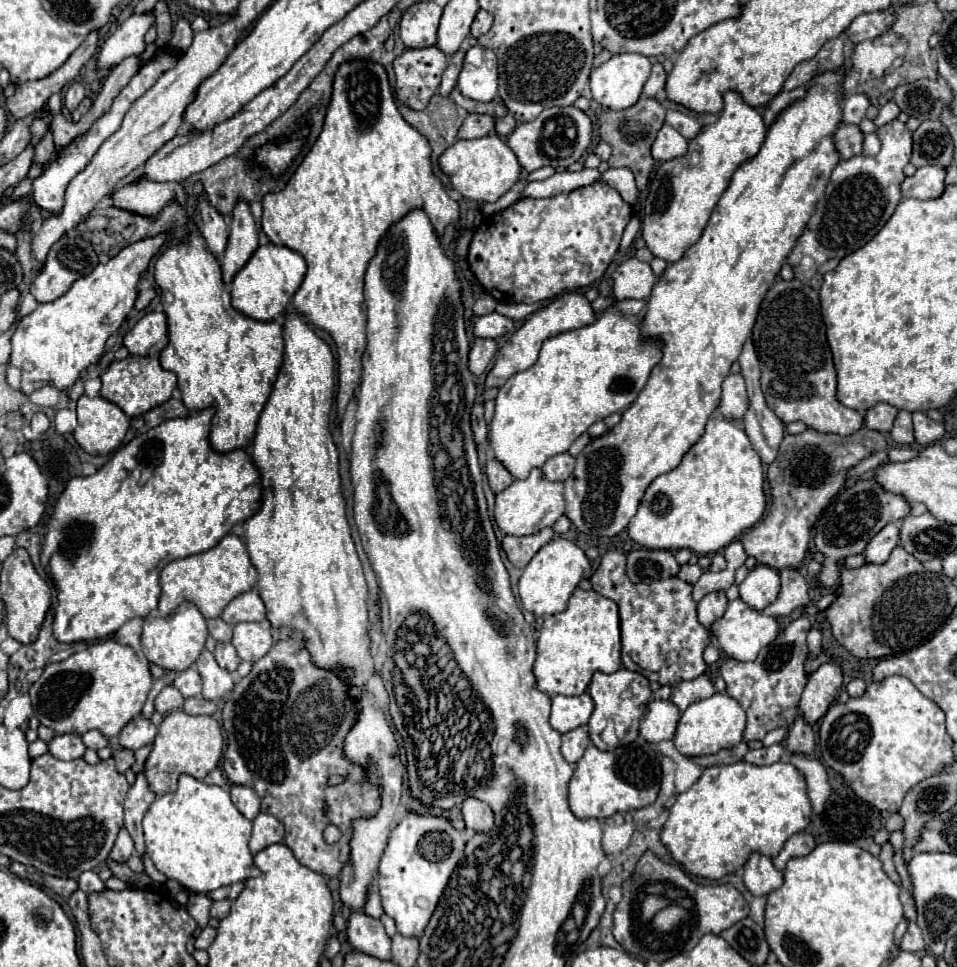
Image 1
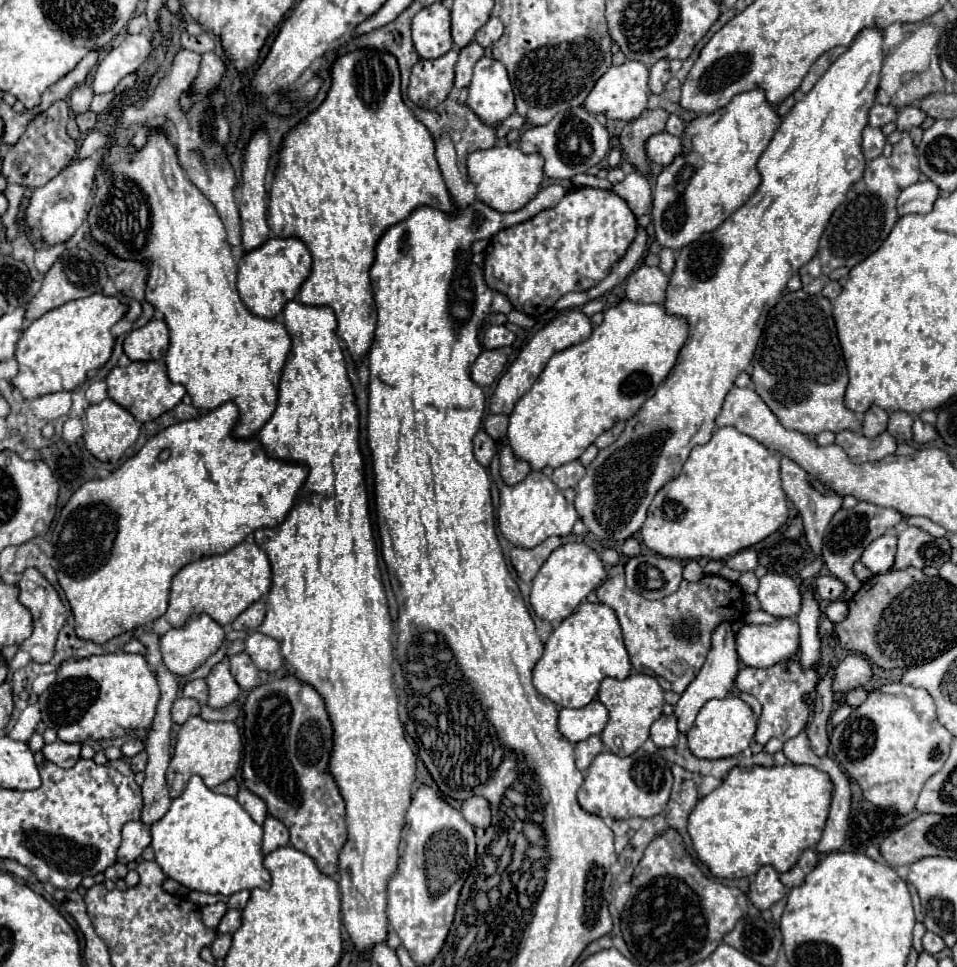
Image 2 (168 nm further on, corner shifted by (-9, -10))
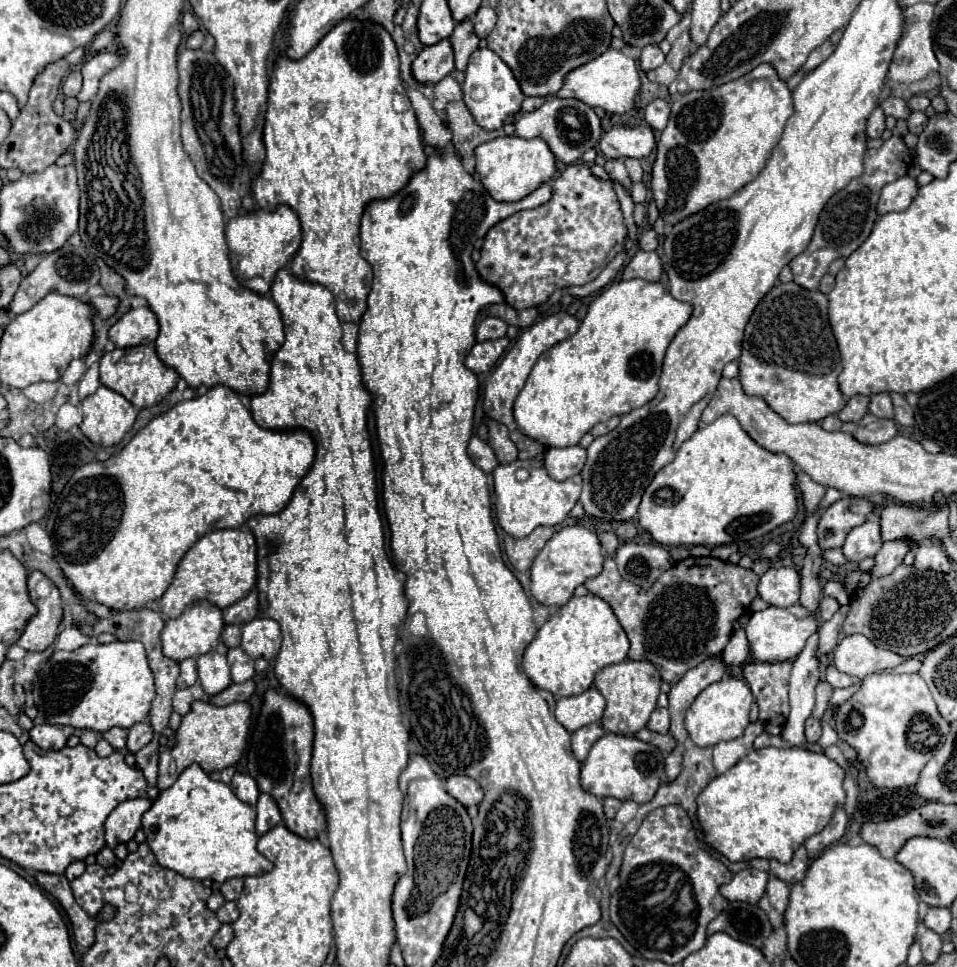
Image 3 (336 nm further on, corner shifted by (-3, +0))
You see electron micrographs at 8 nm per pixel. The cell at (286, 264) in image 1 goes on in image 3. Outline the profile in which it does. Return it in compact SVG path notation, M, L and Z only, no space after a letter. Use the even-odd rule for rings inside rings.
M279 205L277 211L251 211L251 213L241 213L235 219L227 223L225 229L227 235L227 245L229 245L229 257L231 257L231 267L235 279L259 293L267 295L277 271L285 269L287 263L293 259L301 245L301 225L295 215L295 211L287 205Z

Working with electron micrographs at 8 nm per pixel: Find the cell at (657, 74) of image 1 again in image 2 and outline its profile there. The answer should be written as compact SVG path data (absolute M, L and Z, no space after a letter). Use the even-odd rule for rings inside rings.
M661 59L659 63L655 63L649 69L649 89L651 93L663 93L665 83L671 79L671 71L669 71L669 61Z

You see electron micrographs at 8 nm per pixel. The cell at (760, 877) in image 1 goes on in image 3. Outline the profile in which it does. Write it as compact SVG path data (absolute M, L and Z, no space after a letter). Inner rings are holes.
M743 869L739 871L731 883L721 887L721 895L729 901L745 901L745 903L757 903L761 895L767 889L769 873L757 871L757 869Z

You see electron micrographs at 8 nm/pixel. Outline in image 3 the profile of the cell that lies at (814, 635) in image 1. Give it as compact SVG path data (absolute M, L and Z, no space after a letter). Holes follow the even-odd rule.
M809 717L805 723L805 735L809 743L817 743L821 737L821 723L815 717Z

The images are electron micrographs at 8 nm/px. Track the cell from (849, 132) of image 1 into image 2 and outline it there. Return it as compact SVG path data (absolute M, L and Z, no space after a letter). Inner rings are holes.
M865 127L863 131L863 153L865 159L871 161L883 153L883 147L887 143L887 137L881 133L879 127Z

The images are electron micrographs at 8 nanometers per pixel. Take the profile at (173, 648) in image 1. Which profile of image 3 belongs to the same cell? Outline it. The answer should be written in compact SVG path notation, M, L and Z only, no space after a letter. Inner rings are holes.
M199 601L189 605L177 619L171 619L165 623L161 631L161 645L163 645L163 655L173 659L173 661L183 661L187 657L199 657L203 653L209 653L217 647L219 635L223 631L223 611L215 607L209 601Z

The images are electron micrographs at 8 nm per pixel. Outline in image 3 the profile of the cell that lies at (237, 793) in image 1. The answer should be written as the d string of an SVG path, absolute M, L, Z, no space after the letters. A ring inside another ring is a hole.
M235 773L233 781L231 781L231 789L241 801L245 801L245 803L255 807L257 797L259 797L259 789L257 789L257 783L253 781L253 777L243 775L243 773Z

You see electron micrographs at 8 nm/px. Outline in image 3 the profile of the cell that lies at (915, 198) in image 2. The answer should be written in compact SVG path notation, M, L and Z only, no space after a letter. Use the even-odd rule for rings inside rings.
M909 175L885 185L885 189L881 191L881 199L877 203L879 215L891 213L891 211L905 211L913 203L917 189L919 189L917 179Z

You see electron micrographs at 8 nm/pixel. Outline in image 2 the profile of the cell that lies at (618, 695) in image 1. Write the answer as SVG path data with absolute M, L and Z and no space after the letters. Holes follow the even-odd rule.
M631 673L627 679L605 679L601 683L597 699L609 709L609 721L601 733L601 741L605 747L617 755L631 755L635 753L649 737L649 727L655 719L663 713L663 689L659 687L657 679L653 675L643 673Z

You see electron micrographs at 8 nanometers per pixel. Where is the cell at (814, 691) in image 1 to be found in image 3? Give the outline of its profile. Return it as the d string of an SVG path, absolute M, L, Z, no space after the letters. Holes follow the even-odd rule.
M865 635L845 637L833 653L835 667L855 679L863 679L875 671L899 665L901 661L903 657L897 657L897 653L889 653L885 649L877 649Z

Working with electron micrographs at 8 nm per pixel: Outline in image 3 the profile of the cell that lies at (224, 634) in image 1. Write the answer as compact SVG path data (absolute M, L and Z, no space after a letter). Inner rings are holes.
M227 625L221 639L223 639L223 643L227 647L239 647L239 643L241 643L241 627L239 625Z

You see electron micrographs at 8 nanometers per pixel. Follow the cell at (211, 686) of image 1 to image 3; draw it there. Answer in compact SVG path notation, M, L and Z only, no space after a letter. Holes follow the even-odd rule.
M209 651L197 657L199 683L207 695L217 695L231 685L231 673L227 659L217 651Z

